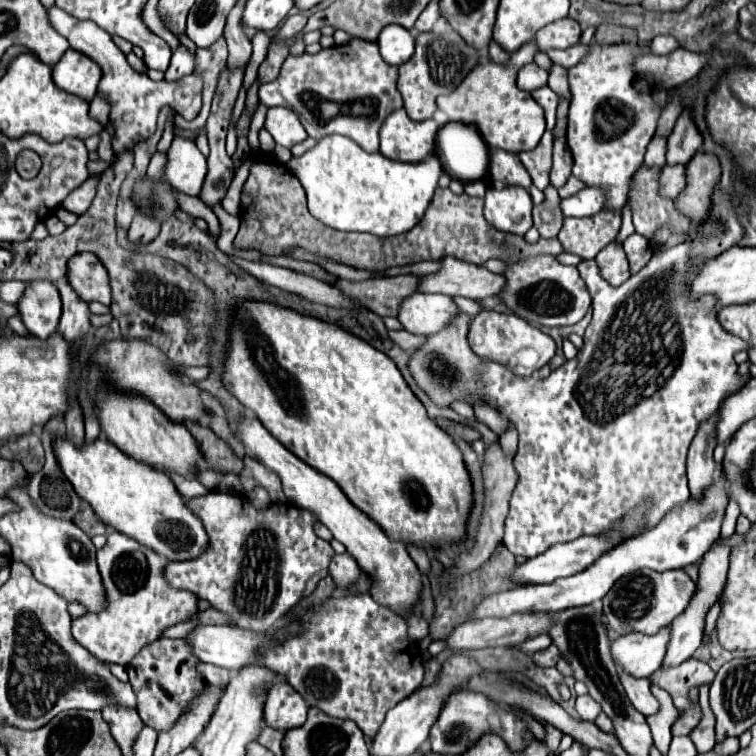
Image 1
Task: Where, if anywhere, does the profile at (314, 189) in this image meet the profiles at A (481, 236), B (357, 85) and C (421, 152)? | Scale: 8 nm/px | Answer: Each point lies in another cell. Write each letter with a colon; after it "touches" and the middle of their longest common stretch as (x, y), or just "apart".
A: touches (351, 231)
B: touches (350, 139)
C: touches (404, 161)

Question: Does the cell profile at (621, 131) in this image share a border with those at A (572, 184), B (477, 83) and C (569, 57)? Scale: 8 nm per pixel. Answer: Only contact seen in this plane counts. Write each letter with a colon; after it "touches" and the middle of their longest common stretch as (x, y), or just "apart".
A: touches (579, 179)
B: apart
C: touches (580, 60)

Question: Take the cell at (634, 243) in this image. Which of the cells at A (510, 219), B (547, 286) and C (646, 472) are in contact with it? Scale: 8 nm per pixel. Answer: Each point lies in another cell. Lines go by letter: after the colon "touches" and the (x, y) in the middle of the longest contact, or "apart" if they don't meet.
A: apart
B: apart
C: touches (645, 263)

